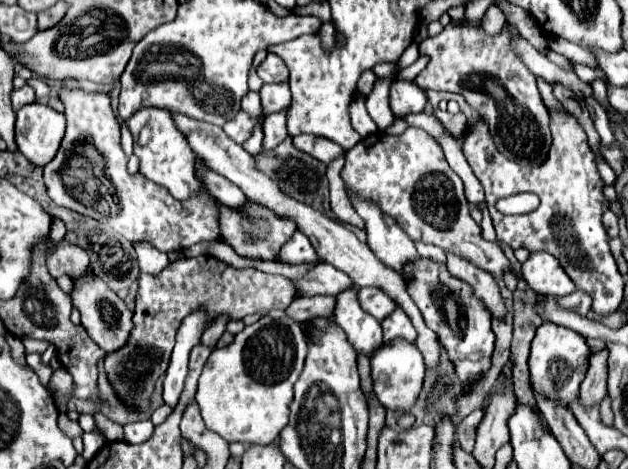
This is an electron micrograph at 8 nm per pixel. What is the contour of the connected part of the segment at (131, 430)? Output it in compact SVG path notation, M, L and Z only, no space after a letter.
M149 419L125 425L125 441L129 443L145 443L145 439L149 439L151 435L153 435L153 423Z

